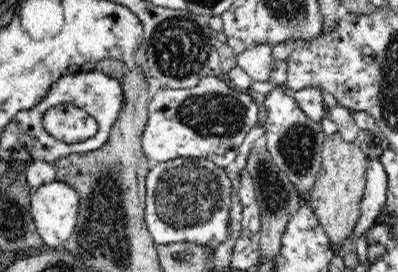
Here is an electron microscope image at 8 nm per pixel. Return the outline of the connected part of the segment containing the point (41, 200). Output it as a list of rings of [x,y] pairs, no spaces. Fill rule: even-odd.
[[[57,179],[41,184],[32,192],[30,211],[45,248],[58,249],[75,232],[80,197],[77,190]]]

